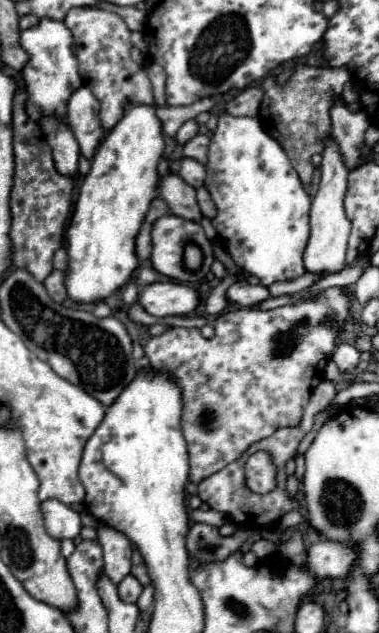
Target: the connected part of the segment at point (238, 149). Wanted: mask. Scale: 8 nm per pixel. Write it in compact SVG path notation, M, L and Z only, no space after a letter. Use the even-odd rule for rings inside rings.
M225 113L219 115L219 125L213 133L209 145L209 161L205 167L205 187L209 189L217 205L217 217L213 219L213 225L233 261L241 269L257 275L263 285L301 277L305 273L301 257L309 241L311 197L305 193L303 183L299 181L297 171L291 167L291 161L287 159L283 147L279 147L279 143L275 143L275 139L271 139L271 135L263 131L261 123L255 117L233 117Z

